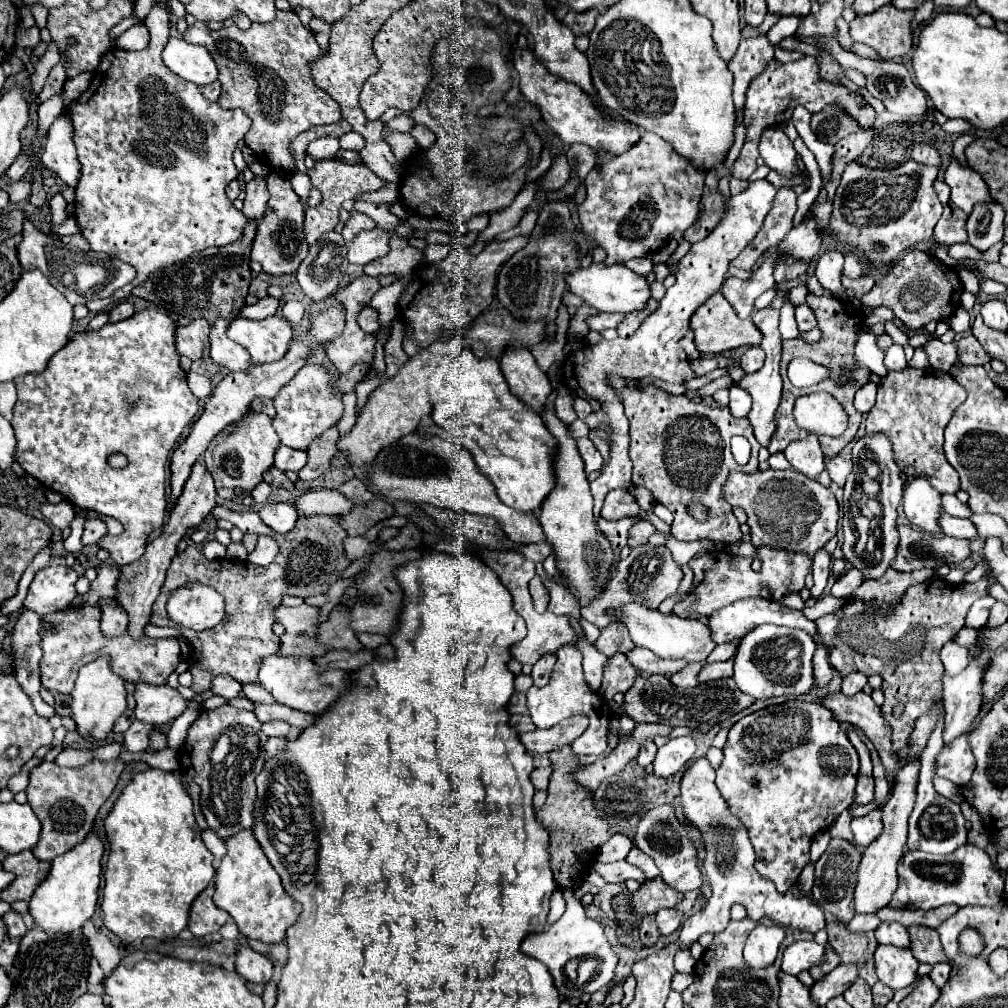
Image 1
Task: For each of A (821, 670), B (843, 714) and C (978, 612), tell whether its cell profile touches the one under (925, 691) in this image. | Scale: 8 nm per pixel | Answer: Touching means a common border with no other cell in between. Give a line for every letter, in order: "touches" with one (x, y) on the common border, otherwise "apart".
A: touches (827, 653)
B: touches (890, 729)
C: touches (970, 607)

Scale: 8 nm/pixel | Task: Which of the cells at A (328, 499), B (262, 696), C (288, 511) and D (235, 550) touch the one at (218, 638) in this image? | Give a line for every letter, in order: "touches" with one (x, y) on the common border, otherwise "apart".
A: touches (319, 513)
B: touches (250, 683)
C: touches (287, 531)
D: touches (235, 560)

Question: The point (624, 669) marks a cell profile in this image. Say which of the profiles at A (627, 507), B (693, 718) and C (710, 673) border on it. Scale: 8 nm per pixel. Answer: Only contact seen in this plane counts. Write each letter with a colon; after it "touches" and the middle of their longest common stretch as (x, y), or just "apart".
A: apart
B: touches (631, 683)
C: apart

